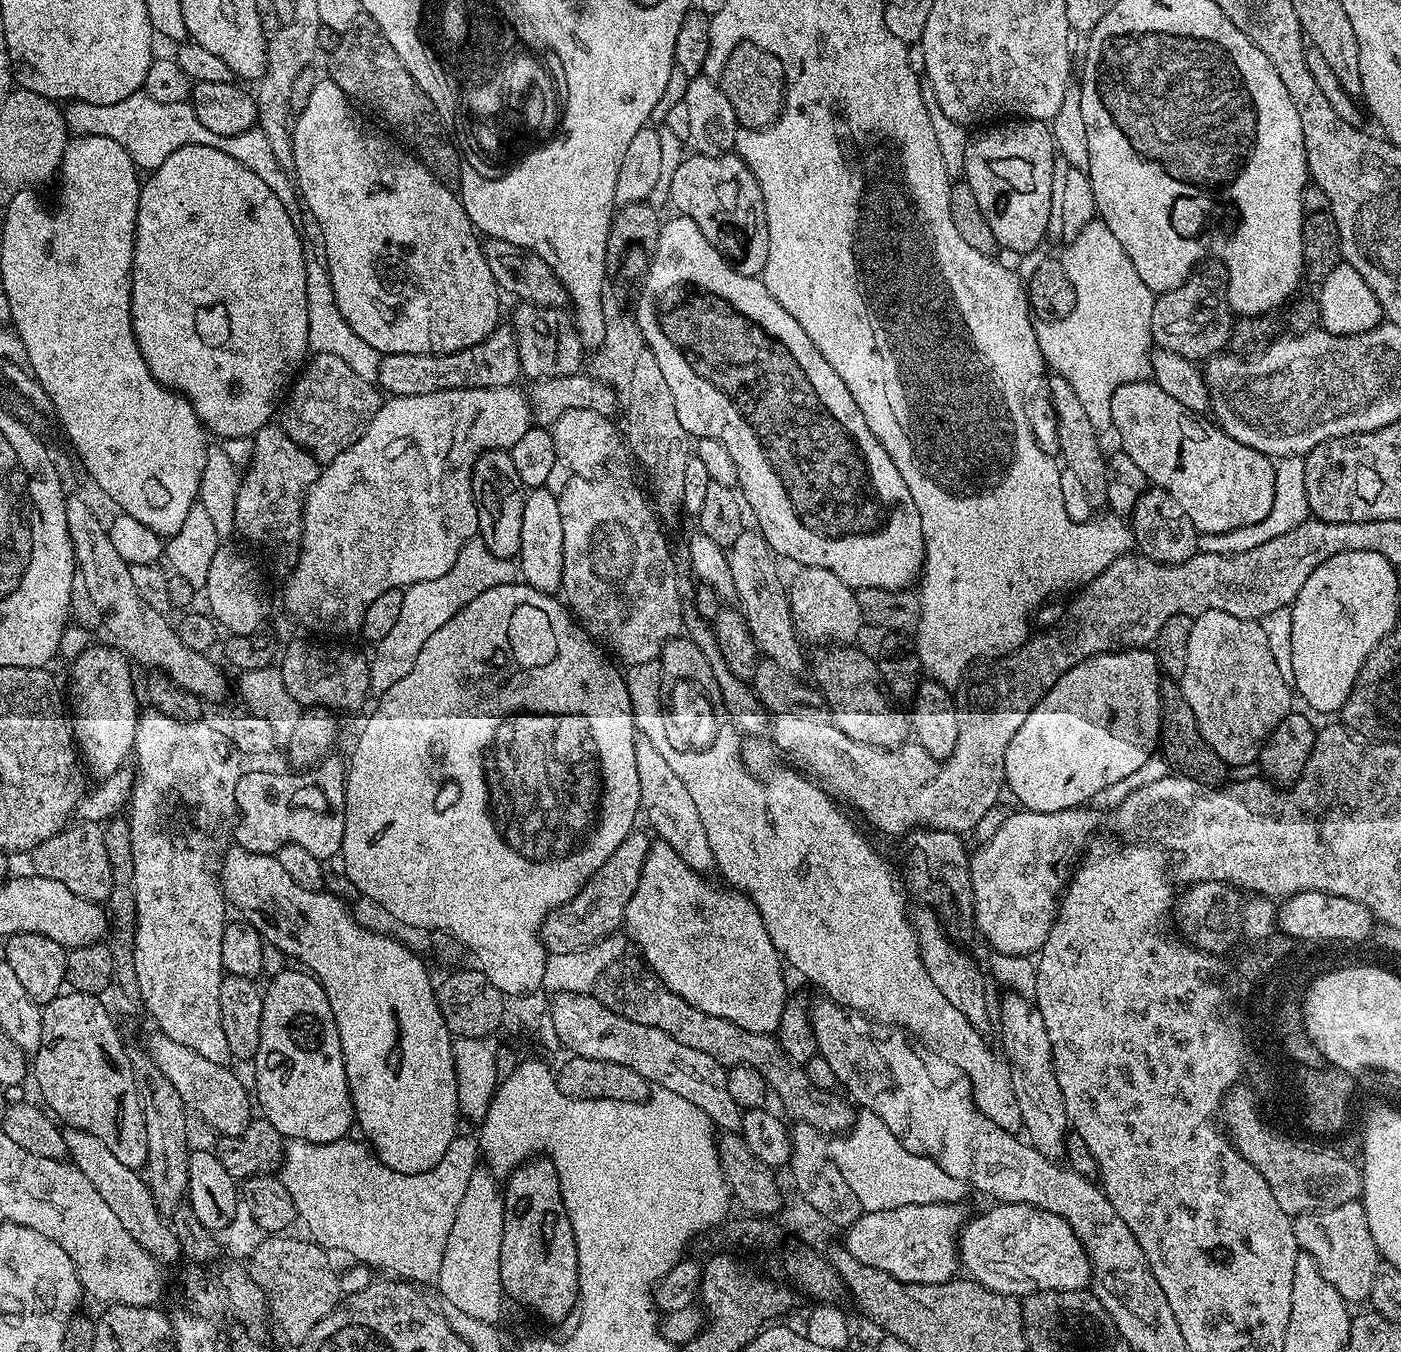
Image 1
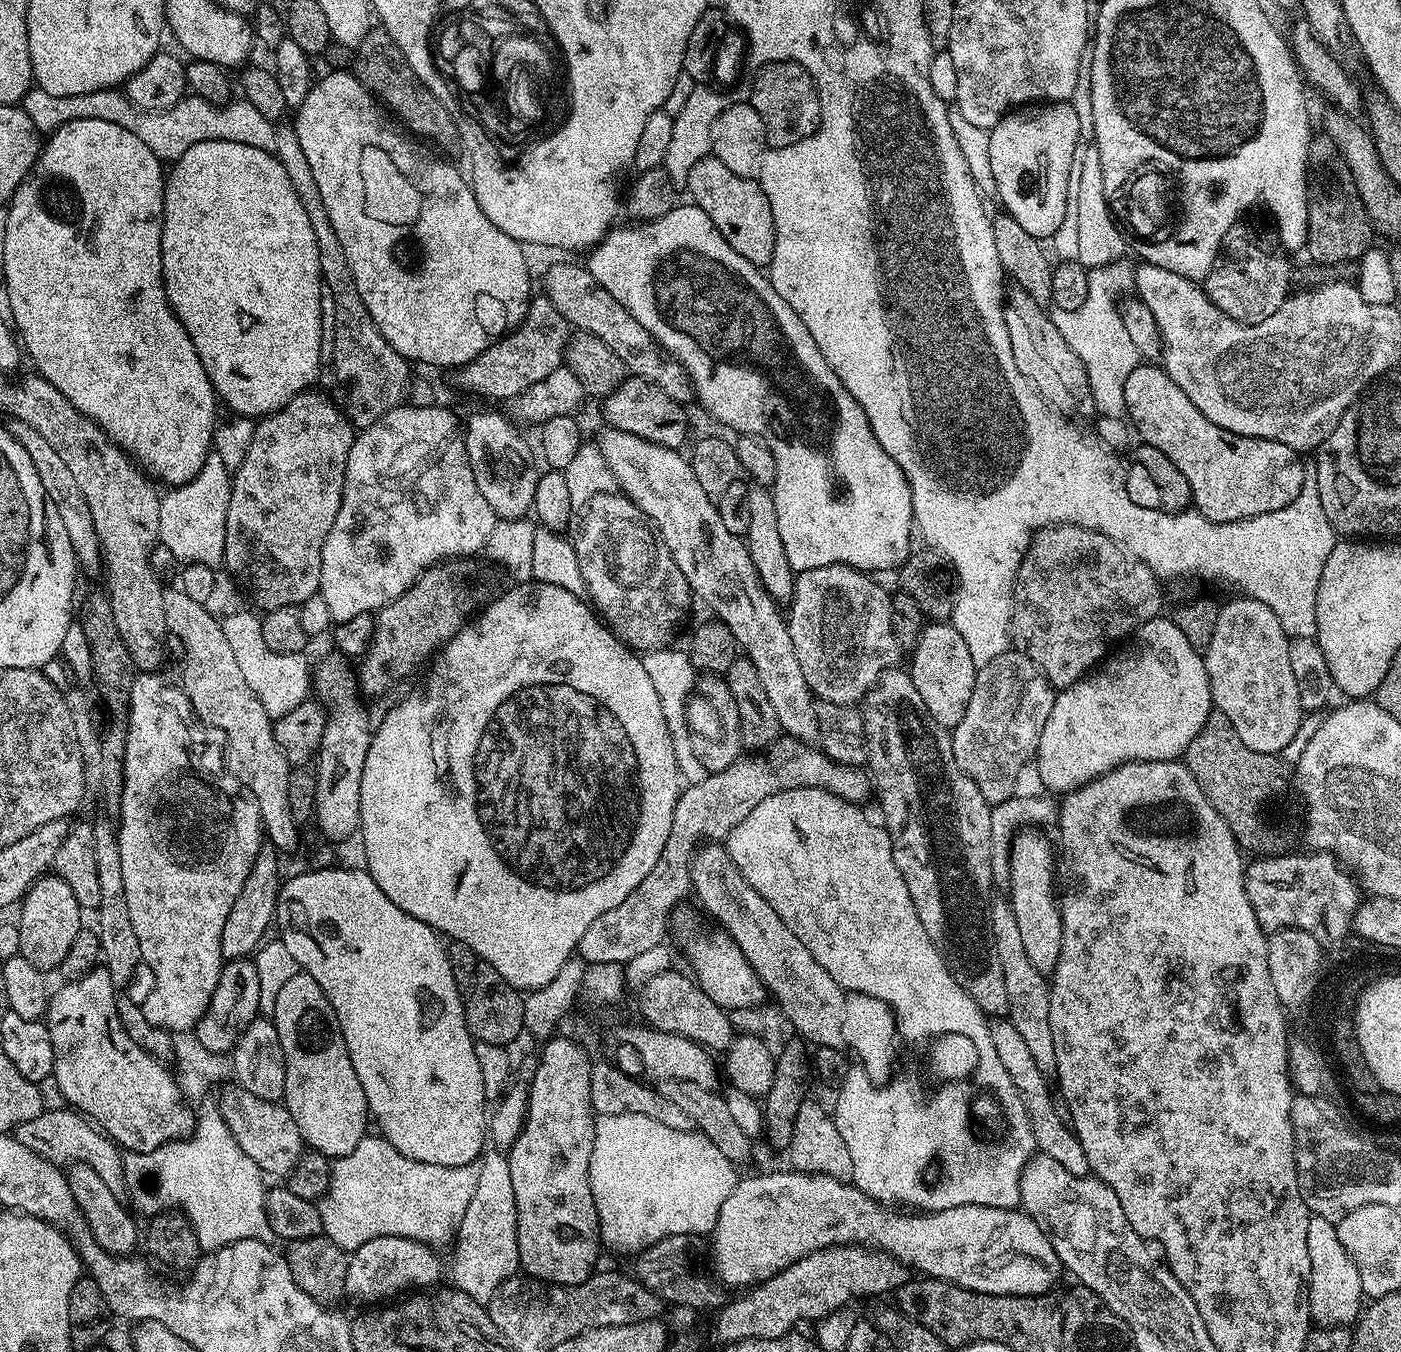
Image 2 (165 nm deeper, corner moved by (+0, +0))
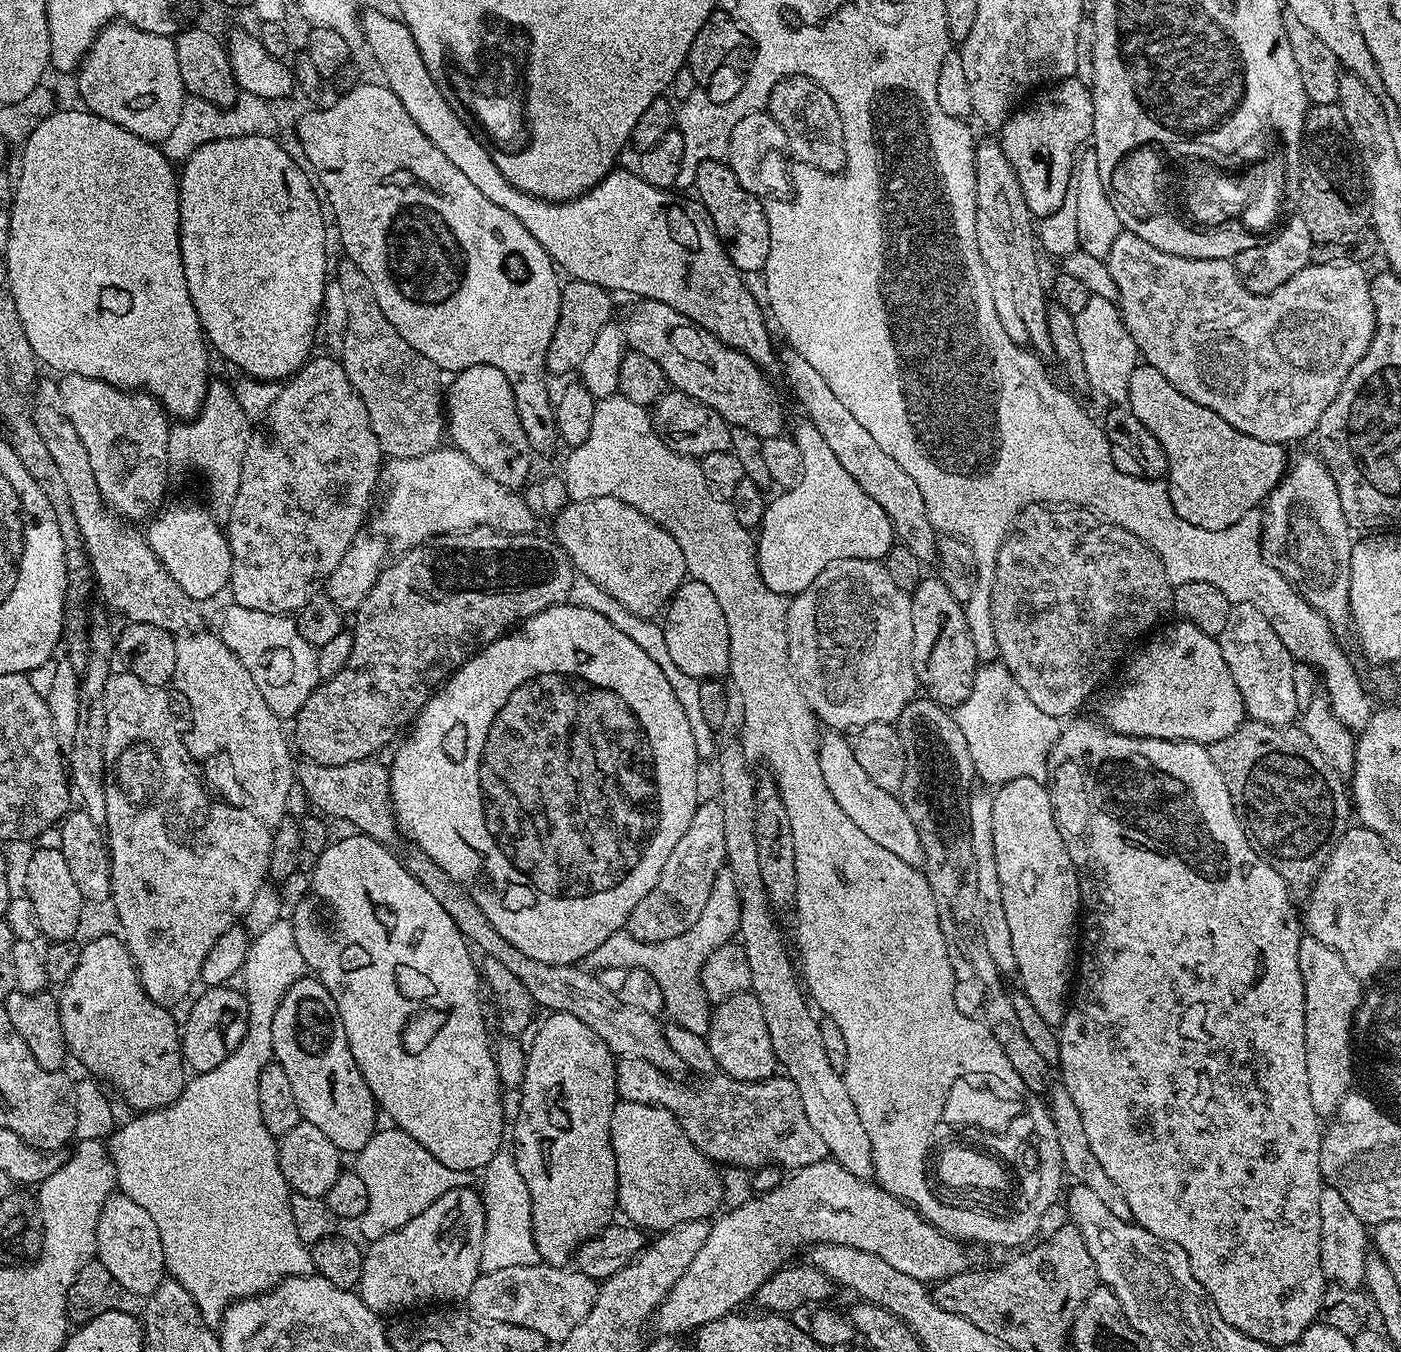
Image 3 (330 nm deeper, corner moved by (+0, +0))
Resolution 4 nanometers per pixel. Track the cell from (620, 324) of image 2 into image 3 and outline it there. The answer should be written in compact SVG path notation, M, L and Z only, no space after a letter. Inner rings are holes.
M641 299L637 304L622 327L627 347L658 362L675 391L718 410L726 423L745 427L758 436L779 436L785 431L784 404L764 377L761 365L662 302Z

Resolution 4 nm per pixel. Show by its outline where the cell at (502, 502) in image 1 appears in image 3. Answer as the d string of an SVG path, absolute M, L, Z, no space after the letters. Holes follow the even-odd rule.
M485 364L464 368L455 373L453 380L456 381L449 383L446 388L446 432L449 437L452 435L451 443L455 451L467 463L469 460L482 475L489 476L493 485L505 490L520 490L532 472L534 453L526 438L526 430L522 430L518 397L512 388L512 381L502 374L502 370Z

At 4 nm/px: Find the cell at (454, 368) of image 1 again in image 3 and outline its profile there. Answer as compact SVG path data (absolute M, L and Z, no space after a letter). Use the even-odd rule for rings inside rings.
M569 279L560 290L560 317L554 330L554 338L550 338L546 368L552 372L572 372L580 370L586 361L586 354L593 349L595 339L609 323L612 316L612 296L609 289Z

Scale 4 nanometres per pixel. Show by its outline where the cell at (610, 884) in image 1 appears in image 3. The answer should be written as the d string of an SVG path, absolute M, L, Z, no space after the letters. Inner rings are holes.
M715 799L707 800L697 804L694 818L690 818L690 830L686 830L678 846L674 846L666 866L662 866L662 874L654 890L650 890L650 894L646 894L646 898L642 898L628 916L626 931L642 943L664 942L689 931L701 917L715 878L725 867L728 855L722 806Z

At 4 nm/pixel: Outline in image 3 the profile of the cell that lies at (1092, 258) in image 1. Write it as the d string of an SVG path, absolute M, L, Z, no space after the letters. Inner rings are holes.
M1091 295L1086 308L1075 315L1078 326L1078 342L1082 342L1082 366L1088 379L1087 387L1101 392L1113 405L1127 401L1130 373L1138 363L1136 343L1130 338L1120 312L1113 301Z

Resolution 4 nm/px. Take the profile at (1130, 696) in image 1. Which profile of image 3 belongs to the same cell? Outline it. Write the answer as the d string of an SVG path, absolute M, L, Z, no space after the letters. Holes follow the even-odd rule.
M1177 619L1175 623L1157 627L1139 645L1141 648L1127 657L1128 665L1124 669L1121 667L1099 689L1095 697L1095 715L1104 727L1118 734L1163 740L1193 740L1207 746L1234 734L1234 730L1244 723L1246 713L1242 694L1238 694L1234 674L1230 674L1230 666L1226 666L1226 658L1222 658L1219 639L1198 630L1198 626L1188 620Z

